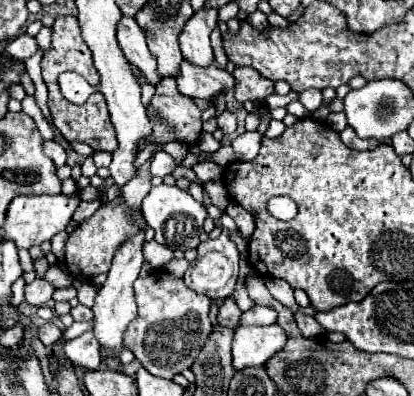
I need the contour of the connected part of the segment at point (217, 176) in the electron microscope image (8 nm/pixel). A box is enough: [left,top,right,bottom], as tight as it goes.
[193,162,223,182]

